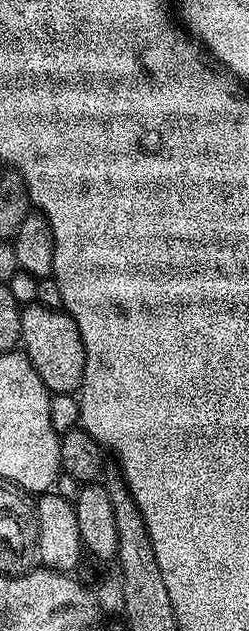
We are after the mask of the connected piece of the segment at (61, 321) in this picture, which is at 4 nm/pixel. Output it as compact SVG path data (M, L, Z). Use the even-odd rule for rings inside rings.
M38 304L24 305L21 316L21 349L37 368L37 376L52 394L75 394L85 376L85 344L71 315Z

